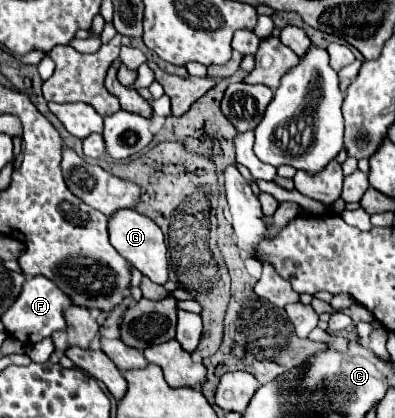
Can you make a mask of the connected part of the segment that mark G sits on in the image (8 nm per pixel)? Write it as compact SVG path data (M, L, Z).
M119 210L119 214L109 218L109 240L111 246L127 258L141 274L145 274L155 284L165 284L169 280L169 260L167 260L167 246L161 228L147 216L135 210Z

